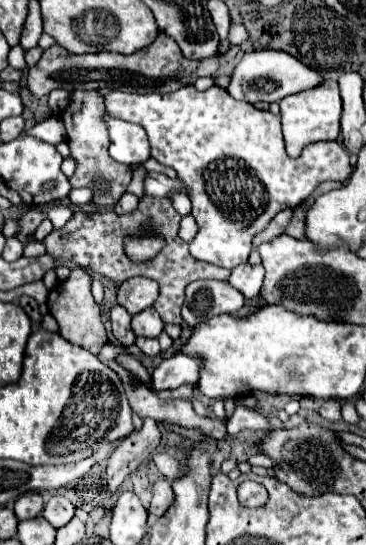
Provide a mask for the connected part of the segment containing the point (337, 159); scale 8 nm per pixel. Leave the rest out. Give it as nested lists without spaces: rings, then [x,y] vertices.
[[[194,85],[178,89],[174,93],[122,93],[110,91],[104,97],[106,109],[124,121],[132,121],[144,127],[152,157],[172,167],[178,177],[188,185],[190,199],[192,199],[192,215],[198,223],[198,235],[190,241],[192,257],[200,261],[214,263],[218,267],[234,269],[248,261],[252,251],[252,237],[268,225],[268,221],[282,209],[292,209],[300,201],[304,201],[318,183],[322,181],[340,181],[344,183],[350,173],[350,159],[348,151],[340,147],[336,141],[318,141],[310,143],[302,149],[300,157],[292,159],[284,149],[280,117],[272,115],[270,111],[258,111],[252,103],[236,101],[226,93],[226,89],[212,85],[208,91],[196,91]]]

